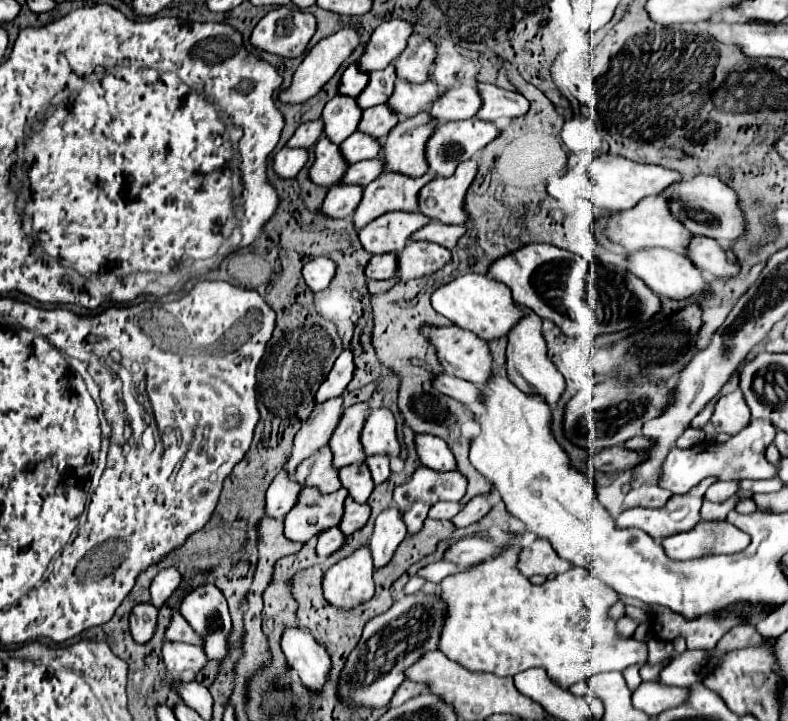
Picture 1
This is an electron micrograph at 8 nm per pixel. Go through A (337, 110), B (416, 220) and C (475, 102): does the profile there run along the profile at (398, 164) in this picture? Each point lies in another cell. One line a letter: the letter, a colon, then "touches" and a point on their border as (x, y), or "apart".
A: apart
B: apart
C: touches (432, 115)

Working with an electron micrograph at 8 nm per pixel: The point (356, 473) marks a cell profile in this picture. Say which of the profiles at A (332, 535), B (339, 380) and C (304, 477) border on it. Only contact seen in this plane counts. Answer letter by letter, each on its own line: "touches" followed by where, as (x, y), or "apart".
A: apart
B: apart
C: touches (339, 478)

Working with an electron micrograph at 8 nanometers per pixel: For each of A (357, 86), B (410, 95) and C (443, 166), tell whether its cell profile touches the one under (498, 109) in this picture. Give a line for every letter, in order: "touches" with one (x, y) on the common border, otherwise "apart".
A: apart
B: apart
C: touches (484, 119)

